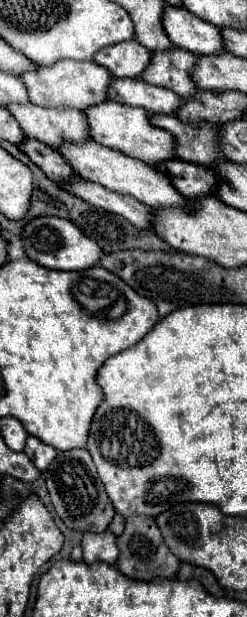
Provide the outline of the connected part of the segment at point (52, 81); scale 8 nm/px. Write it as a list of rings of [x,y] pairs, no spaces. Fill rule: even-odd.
[[[57,61],[49,67],[37,67],[33,71],[21,73],[21,81],[27,87],[29,99],[35,105],[41,107],[75,107],[79,111],[87,109],[89,105],[97,105],[105,101],[105,87],[111,81],[111,73],[107,69],[101,69],[95,61]]]

